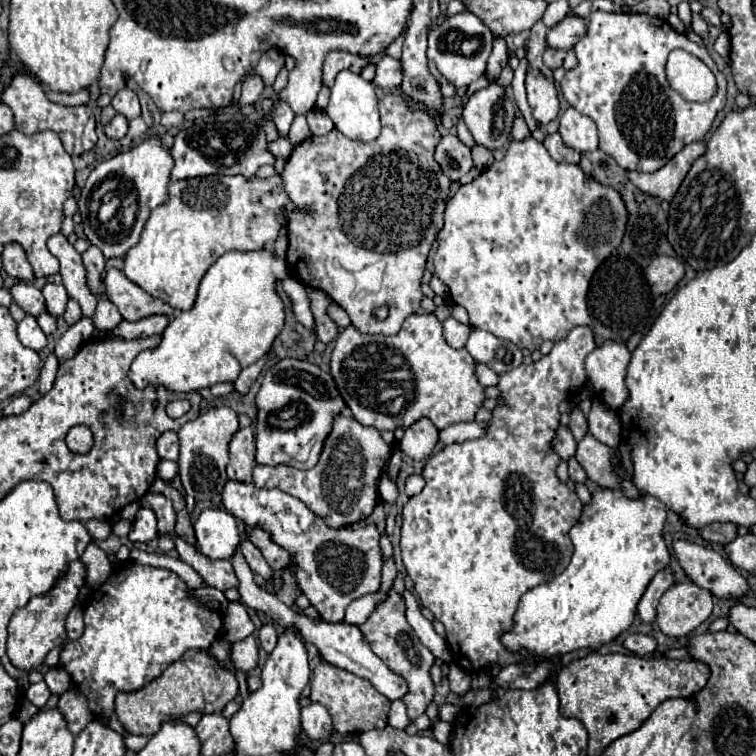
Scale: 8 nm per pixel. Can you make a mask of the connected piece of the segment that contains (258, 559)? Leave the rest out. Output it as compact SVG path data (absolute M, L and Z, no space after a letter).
M250 540L244 542L244 546L240 546L240 550L244 550L244 556L248 558L248 564L256 574L260 574L264 580L272 580L272 574L274 574L272 568L268 566L268 562L264 562L264 556L260 554L260 550L256 550L256 546Z

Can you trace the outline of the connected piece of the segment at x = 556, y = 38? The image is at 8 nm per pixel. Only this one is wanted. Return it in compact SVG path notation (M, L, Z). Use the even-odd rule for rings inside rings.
M566 16L564 20L560 20L554 28L548 30L546 36L546 44L550 48L562 48L562 50L570 50L576 46L576 42L584 36L584 18L576 18L576 16Z

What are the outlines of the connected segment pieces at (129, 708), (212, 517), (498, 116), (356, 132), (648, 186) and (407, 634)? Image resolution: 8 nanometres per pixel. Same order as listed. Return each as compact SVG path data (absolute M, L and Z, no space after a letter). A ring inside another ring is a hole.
M186 650L184 656L172 662L162 676L136 692L116 694L116 716L130 734L154 736L168 720L182 718L190 712L212 714L220 712L230 700L238 696L238 680L232 670L222 668L206 650Z
M222 508L202 510L194 524L194 530L198 550L212 560L232 558L236 546L240 544L240 530L236 518Z
M492 82L468 98L462 110L462 118L476 144L488 150L500 150L510 140L516 114L514 110L514 100L506 88Z
M342 70L336 76L336 82L334 82L334 86L330 90L332 90L332 94L330 94L330 104L328 104L326 112L332 118L334 126L350 140L372 142L380 134L378 98L376 98L372 82L366 82L360 74L354 74L350 70Z
M698 140L698 142L686 144L666 166L662 166L656 172L640 174L640 172L628 170L626 176L634 186L644 190L646 194L658 196L660 200L670 202L674 198L676 190L680 188L684 176L688 174L690 166L694 164L694 160L700 158L704 152L706 152L706 142Z
M390 590L388 598L370 614L370 618L360 624L360 630L364 634L364 638L370 642L372 652L382 658L382 662L398 676L402 676L408 684L408 694L402 698L402 702L406 704L408 710L408 718L416 720L420 714L426 712L428 704L434 698L434 682L430 678L430 666L434 664L434 656L432 652L418 640L418 636L414 634L414 630L410 628L410 624L406 622L404 616L404 598Z

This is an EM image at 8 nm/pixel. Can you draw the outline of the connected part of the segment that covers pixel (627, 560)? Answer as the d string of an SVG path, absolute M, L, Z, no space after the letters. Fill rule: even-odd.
M598 488L592 494L592 502L584 506L580 522L570 530L574 556L568 568L552 582L540 584L520 598L512 628L500 638L504 648L516 654L526 650L532 654L532 660L550 660L580 648L598 650L612 642L618 634L626 632L632 626L638 600L642 598L652 576L658 570L664 570L670 562L670 552L662 538L664 522L666 506L658 498L644 496L640 500L630 500L622 494L622 490Z

